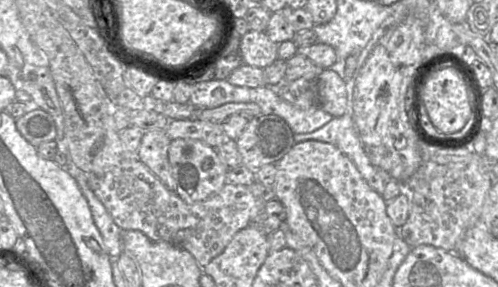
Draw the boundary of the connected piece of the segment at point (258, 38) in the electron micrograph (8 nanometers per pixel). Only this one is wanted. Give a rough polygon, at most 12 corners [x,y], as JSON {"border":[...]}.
{"border":[[264,32],[240,37],[242,64],[264,69],[278,59],[278,44]]}

